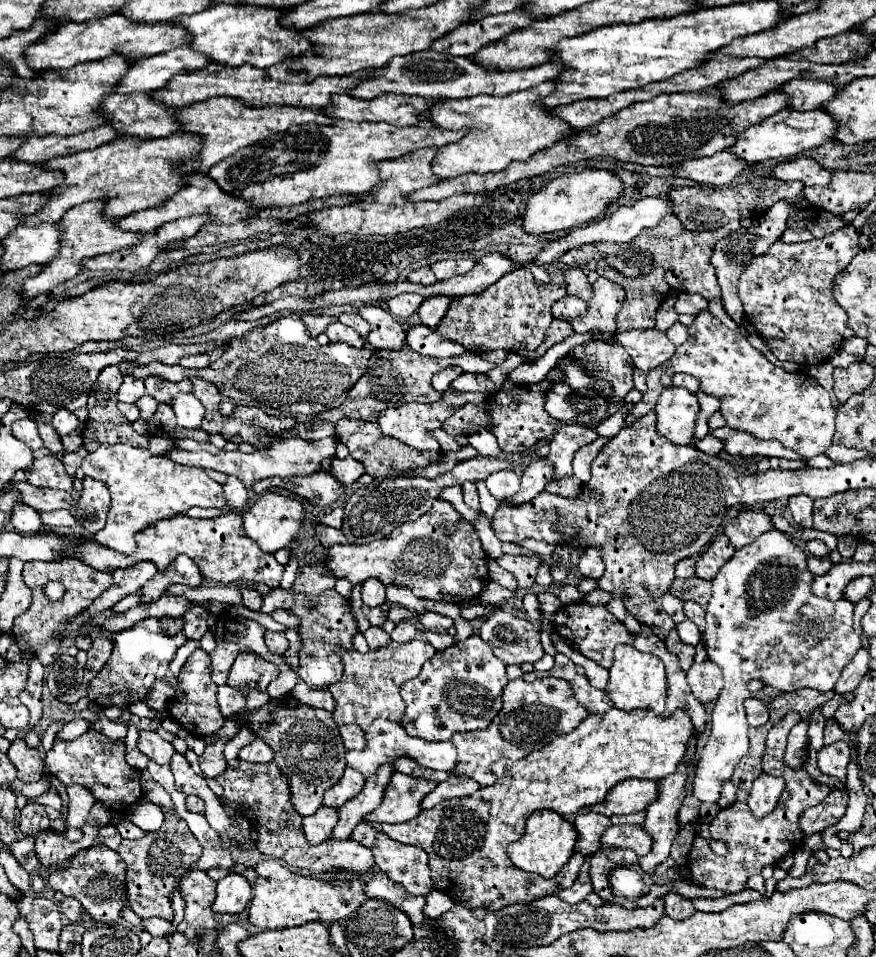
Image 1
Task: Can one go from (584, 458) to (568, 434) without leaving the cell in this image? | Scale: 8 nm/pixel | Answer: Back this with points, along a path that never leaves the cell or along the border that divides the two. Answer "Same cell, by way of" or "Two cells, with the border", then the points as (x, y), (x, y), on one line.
Two cells, with the border (573, 475), (572, 462), (577, 451), (585, 445), (589, 445), (589, 443), (592, 443), (600, 436)

